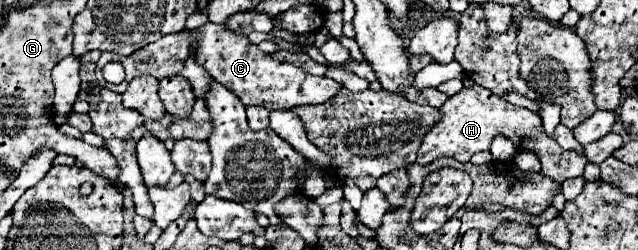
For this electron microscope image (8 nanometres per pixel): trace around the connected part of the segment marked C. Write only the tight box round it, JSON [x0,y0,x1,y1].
[191,23,343,111]

